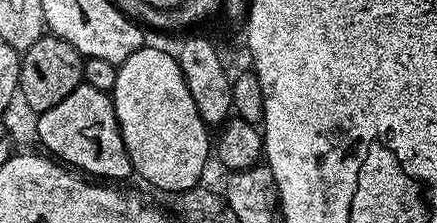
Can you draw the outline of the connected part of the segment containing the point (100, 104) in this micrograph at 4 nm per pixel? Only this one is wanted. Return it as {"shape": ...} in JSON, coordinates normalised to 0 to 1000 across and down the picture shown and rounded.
{"shape":[[[185,372],[130,475],[87,507],[82,538],[80,592],[128,722],[236,816],[281,816],[272,807],[302,785],[300,713],[263,525],[263,457],[247,417]]]}

